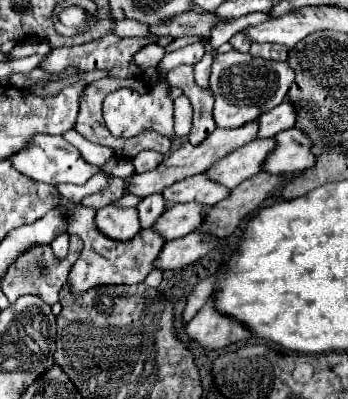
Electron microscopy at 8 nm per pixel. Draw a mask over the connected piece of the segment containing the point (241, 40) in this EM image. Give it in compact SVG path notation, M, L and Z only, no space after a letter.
M243 31L235 33L235 35L231 37L231 41L229 41L229 43L233 45L233 49L237 49L237 51L241 51L241 53L247 53L247 51L249 51L249 47L251 47L251 41L247 39L247 35L245 35Z

